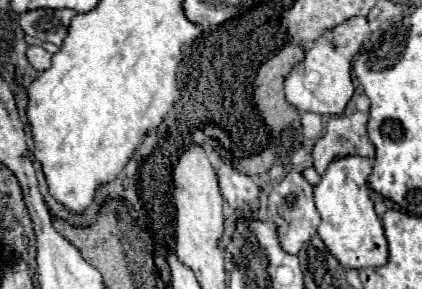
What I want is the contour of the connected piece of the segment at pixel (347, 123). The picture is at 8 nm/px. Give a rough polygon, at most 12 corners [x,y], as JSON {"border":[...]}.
{"border":[[368,112],[334,116],[314,146],[314,168],[324,174],[332,158],[374,158]]}

